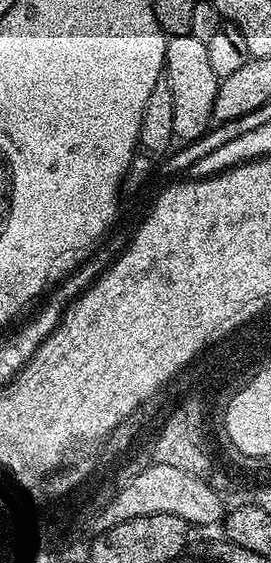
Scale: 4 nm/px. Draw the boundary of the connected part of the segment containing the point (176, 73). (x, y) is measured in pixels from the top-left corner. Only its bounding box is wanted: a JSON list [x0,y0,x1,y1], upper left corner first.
[163,36,220,143]

